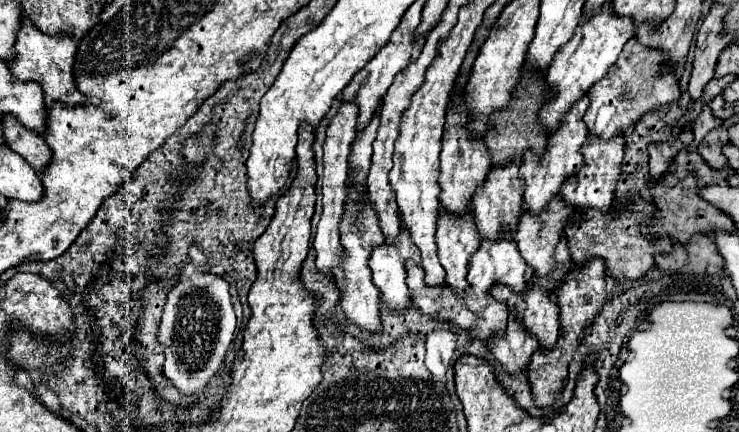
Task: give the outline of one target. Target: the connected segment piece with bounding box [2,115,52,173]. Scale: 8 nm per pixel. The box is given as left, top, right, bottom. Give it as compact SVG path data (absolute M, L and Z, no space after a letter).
M8 115L2 117L2 121L4 121L4 137L6 137L8 147L14 153L18 153L24 161L28 161L28 165L34 171L42 173L50 165L50 159L52 159L52 149L48 147L44 137L28 131L26 127L16 123Z

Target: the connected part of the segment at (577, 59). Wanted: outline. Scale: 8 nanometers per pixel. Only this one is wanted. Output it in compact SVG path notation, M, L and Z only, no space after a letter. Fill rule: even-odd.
M604 3L598 11L592 15L580 15L580 21L576 29L572 31L570 41L566 47L560 47L556 53L556 59L552 59L548 71L546 71L546 81L548 87L554 89L552 101L546 101L546 105L540 111L540 121L546 125L546 131L554 131L560 125L562 115L592 87L592 83L600 81L608 67L616 63L624 43L634 37L634 21L630 17L620 17L616 15L608 3Z

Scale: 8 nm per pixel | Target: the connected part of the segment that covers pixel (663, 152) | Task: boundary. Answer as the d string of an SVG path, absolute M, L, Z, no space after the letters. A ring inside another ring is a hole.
M670 137L668 141L650 143L648 145L648 153L650 153L650 179L652 181L656 181L656 177L660 179L660 175L664 175L664 171L668 171L672 157L682 147L684 145L678 141L678 137Z

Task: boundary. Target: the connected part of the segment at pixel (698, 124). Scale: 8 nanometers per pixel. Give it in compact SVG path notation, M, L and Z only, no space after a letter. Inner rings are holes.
M704 105L702 111L700 111L700 115L698 115L696 121L694 121L694 143L698 145L698 143L702 141L702 137L704 137L706 133L710 133L714 127L718 127L720 123L722 123L722 121L712 115L710 107Z

